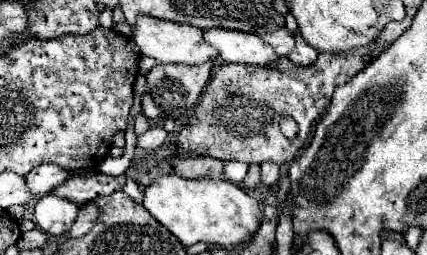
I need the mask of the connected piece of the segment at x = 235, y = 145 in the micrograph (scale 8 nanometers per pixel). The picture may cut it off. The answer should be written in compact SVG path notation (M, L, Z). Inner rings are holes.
M372 43L340 53L320 53L316 63L300 67L280 57L276 65L214 65L210 83L206 85L194 117L176 135L176 145L194 153L216 159L234 159L252 163L274 161L284 165L302 151L314 119L318 119L330 105L334 87L350 81L358 71L372 61ZM278 115L290 115L300 127L294 139L278 133Z

